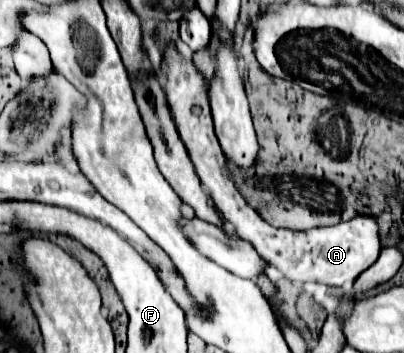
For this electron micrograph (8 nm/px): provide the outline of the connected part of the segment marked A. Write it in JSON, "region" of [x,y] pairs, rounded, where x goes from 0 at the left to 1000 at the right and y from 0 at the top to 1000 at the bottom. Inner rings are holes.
{"region":[[[421,133],[406,156],[401,195],[416,212],[411,263],[421,309],[436,326],[436,360],[441,377],[465,422],[465,439],[485,473],[485,490],[510,535],[510,547],[525,558],[535,592],[550,603],[559,626],[569,626],[589,660],[594,677],[609,677],[639,722],[658,739],[658,751],[688,762],[723,796],[743,802],[802,802],[822,813],[861,813],[876,802],[876,790],[906,768],[941,722],[941,671],[936,671],[936,637],[916,615],[881,615],[856,632],[837,632],[832,643],[792,643],[767,654],[713,654],[713,649],[683,649],[663,637],[594,552],[594,541],[579,530],[579,513],[569,507],[569,490],[559,479],[559,445],[545,422],[545,405],[530,382],[515,269],[500,241],[500,212],[485,201],[480,178],[455,167],[431,133]]]}

